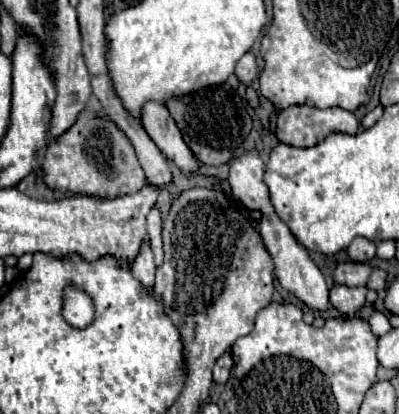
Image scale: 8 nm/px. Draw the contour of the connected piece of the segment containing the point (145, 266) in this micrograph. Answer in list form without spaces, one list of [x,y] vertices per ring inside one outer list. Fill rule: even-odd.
[[[144,243],[144,247],[140,249],[134,265],[132,265],[132,273],[134,277],[140,281],[142,287],[146,289],[152,289],[154,287],[154,257],[152,257],[152,249],[150,249],[150,243]]]

